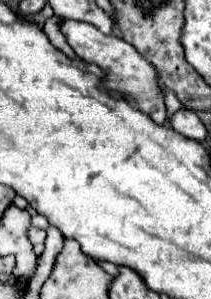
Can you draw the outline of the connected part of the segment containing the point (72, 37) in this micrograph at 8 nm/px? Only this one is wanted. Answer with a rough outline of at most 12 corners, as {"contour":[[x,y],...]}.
{"contour":[[76,20],[60,30],[104,86],[166,122],[156,70],[122,38]]}

